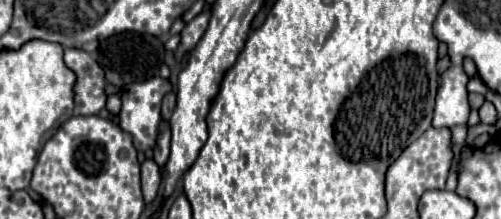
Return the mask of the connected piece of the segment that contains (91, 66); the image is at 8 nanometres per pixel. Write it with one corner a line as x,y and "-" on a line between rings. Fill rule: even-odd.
66,48
64,62
76,72
74,114
98,114
106,104
104,70
86,50
78,48

